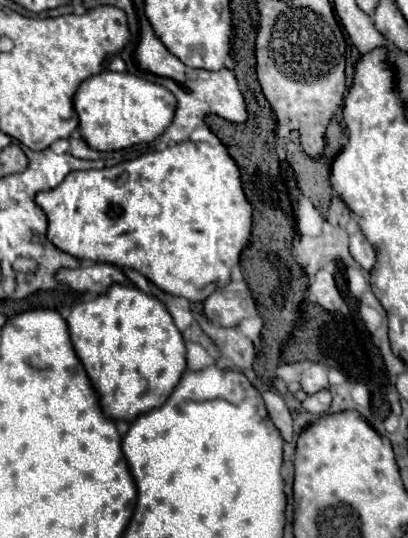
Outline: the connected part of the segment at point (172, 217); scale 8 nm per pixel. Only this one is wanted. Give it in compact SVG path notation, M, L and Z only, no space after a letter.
M154 77L154 81L170 89L176 97L172 125L154 142L155 150L159 151L144 153L132 161L106 169L72 171L58 187L38 193L36 203L48 217L48 241L60 251L76 259L136 269L162 291L188 301L200 301L200 291L206 285L222 285L230 279L232 265L238 263L240 251L250 241L252 205L244 197L240 171L228 155L226 146L209 128L206 129L206 125L196 129L204 123L204 115L216 114L208 113L208 101L212 99L199 97L200 105L196 105L196 97L176 85L176 81L166 77Z

